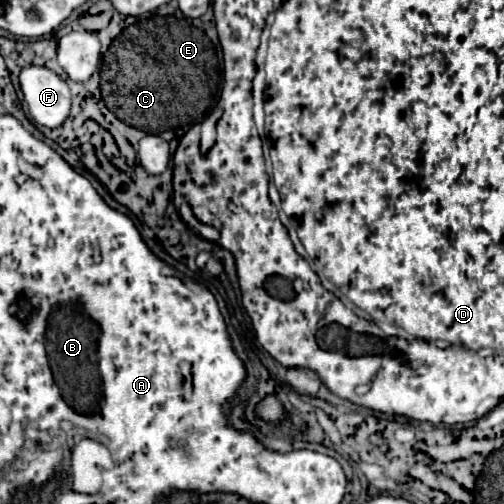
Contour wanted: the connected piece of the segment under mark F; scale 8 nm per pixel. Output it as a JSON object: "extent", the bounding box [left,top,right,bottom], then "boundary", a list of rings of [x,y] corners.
{"extent":[19,66,71,128],"boundary":[[[27,66],[19,74],[23,98],[37,124],[57,128],[65,122],[71,108],[67,82],[45,66]]]}

